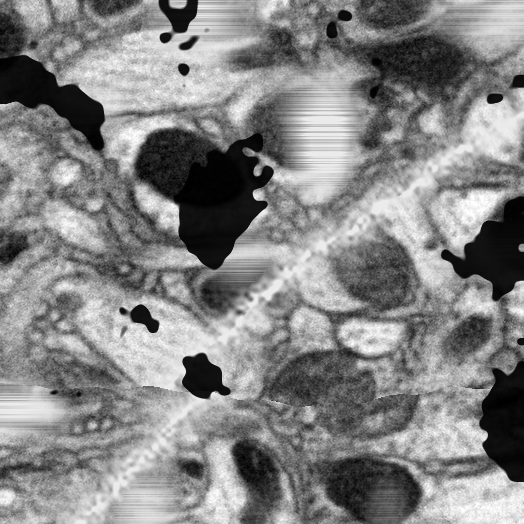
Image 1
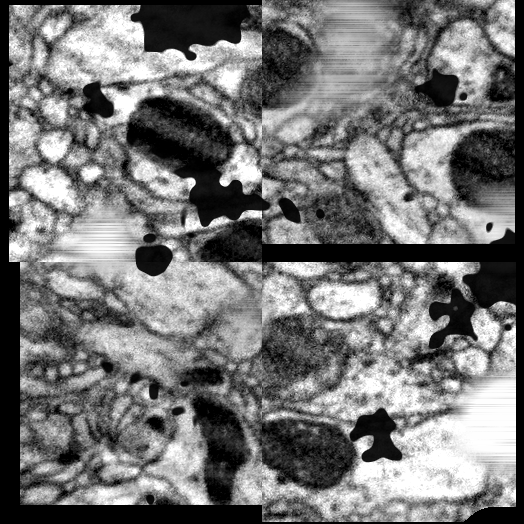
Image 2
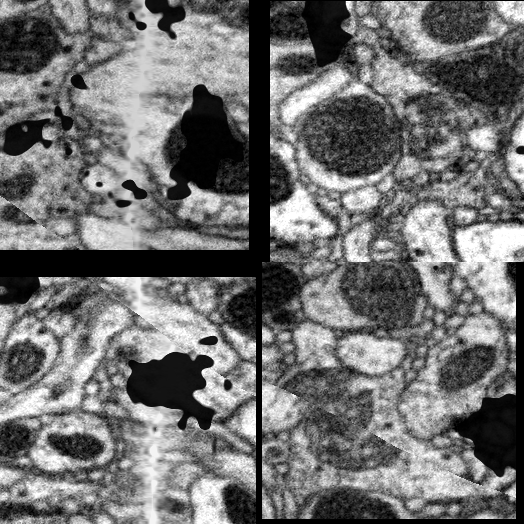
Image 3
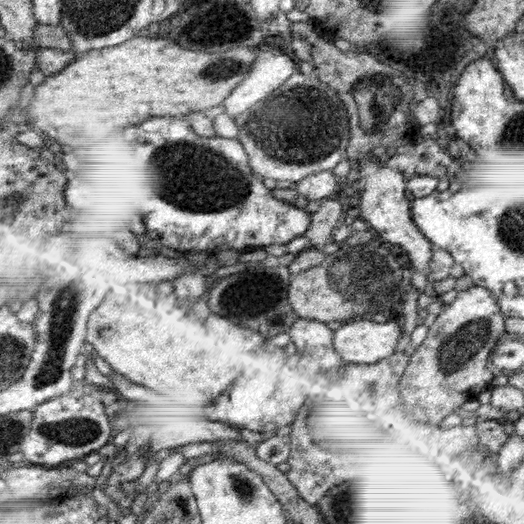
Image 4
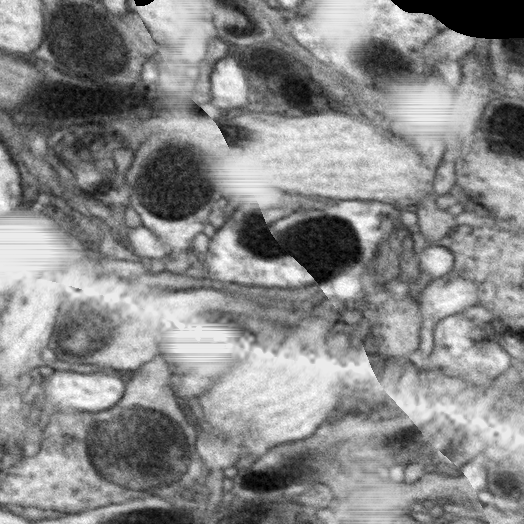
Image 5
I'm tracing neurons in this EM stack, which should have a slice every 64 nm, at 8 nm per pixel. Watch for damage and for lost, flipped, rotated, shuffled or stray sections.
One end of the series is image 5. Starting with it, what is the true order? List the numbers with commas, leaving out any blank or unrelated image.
5, 2, 1, 3, 4

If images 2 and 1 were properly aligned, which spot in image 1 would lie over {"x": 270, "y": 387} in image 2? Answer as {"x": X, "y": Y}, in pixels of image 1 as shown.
{"x": 339, "y": 424}

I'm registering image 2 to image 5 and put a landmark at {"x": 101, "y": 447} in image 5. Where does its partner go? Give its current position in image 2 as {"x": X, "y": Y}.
{"x": 332, "y": 356}

